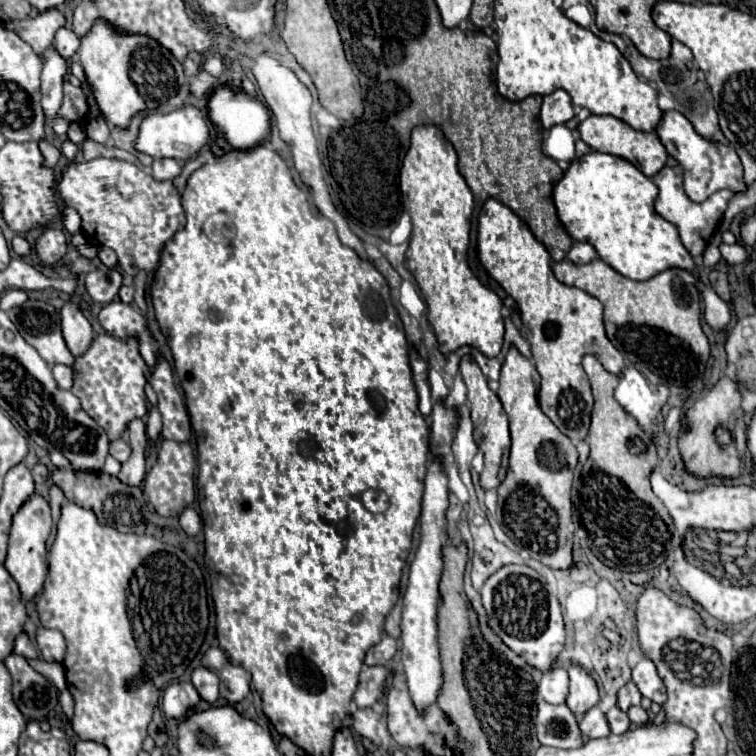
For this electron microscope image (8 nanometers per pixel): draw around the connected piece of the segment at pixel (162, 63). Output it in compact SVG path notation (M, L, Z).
M99 18L81 38L77 54L99 108L121 128L129 126L135 112L157 108L185 84L183 66L167 48L145 34L121 34L105 18Z

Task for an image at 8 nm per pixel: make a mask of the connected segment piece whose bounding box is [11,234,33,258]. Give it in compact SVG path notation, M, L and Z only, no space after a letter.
M19 234L13 238L11 246L13 246L13 250L15 250L19 256L23 256L23 258L25 258L25 256L29 256L29 254L33 252L33 246L31 246L23 236L19 236Z

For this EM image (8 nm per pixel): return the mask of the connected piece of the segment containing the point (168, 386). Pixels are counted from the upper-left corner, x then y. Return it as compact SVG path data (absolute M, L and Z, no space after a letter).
M161 360L159 366L153 370L149 384L153 386L159 398L157 408L163 416L163 438L173 442L187 442L191 434L189 414L183 396L177 392L173 384L173 374L165 360Z

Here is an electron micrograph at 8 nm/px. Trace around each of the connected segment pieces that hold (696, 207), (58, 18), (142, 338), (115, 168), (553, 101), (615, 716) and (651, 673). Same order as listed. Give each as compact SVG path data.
M665 166L665 168L659 170L651 180L653 180L655 186L659 188L659 196L657 196L657 200L655 200L655 210L657 210L665 220L669 220L671 224L677 226L679 238L681 238L683 246L687 248L687 252L689 252L691 256L701 256L703 250L705 250L705 246L707 246L707 242L709 242L709 238L711 238L711 234L717 230L717 224L719 224L723 212L727 210L727 202L731 200L733 192L729 192L729 190L719 190L719 192L715 192L713 196L709 196L705 202L699 202L699 204L697 204L697 202L693 202L693 200L685 194L685 190L683 190L683 174L681 174L681 168L679 168L679 166Z
M47 10L35 18L25 18L25 20L5 20L3 22L7 30L15 32L21 36L35 54L41 54L51 42L57 32L65 24L65 16L59 10Z
M109 302L109 304L105 304L101 308L101 312L99 312L97 318L99 318L101 328L105 328L111 336L117 336L117 338L139 336L141 356L153 368L155 356L157 356L157 344L149 338L147 320L141 314L137 314L131 304Z
M97 158L91 162L71 162L59 184L61 198L81 216L81 230L95 246L109 246L117 252L121 272L135 276L139 270L157 270L165 242L185 226L181 198L169 180L157 182L135 164L123 160Z
M555 90L553 94L547 94L543 98L543 106L541 106L541 124L543 124L543 128L565 124L573 116L575 114L573 114L571 98L565 90Z
M611 708L605 716L607 716L609 728L611 728L611 732L613 732L613 734L623 734L623 732L627 732L627 730L629 730L629 726L631 726L631 722L629 722L627 714L625 714L625 712L621 712L619 708Z
M641 660L635 668L633 668L633 682L639 688L639 692L643 696L647 696L651 702L663 704L665 702L665 686L653 666L651 660Z

